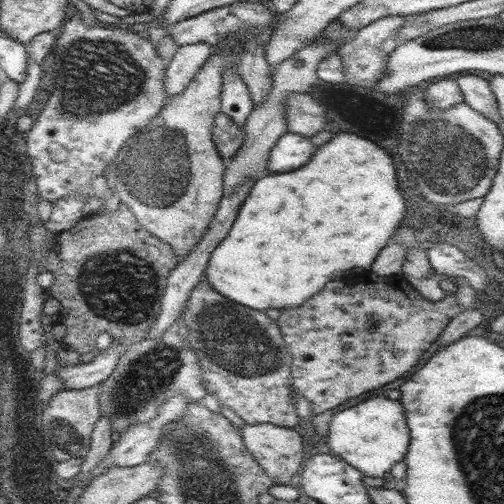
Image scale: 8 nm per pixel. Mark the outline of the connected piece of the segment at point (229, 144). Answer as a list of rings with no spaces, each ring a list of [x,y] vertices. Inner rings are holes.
[[[221,111],[216,114],[212,132],[220,157],[229,162],[243,146],[245,129]]]

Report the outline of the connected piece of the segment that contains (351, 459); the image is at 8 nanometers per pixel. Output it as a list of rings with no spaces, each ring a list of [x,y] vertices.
[[[382,394],[370,397],[355,407],[346,408],[334,414],[329,424],[328,436],[333,453],[359,470],[362,476],[372,476],[372,478],[387,478],[392,466],[404,460],[410,444],[410,428],[406,422],[404,406],[398,400],[389,399]]]

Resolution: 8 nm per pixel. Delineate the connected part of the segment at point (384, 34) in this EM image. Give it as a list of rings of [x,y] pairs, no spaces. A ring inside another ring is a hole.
[[[386,16],[368,24],[354,33],[348,42],[339,47],[339,55],[342,59],[344,75],[347,83],[358,87],[372,88],[383,76],[390,53],[398,47],[401,41],[397,40],[398,29],[404,25],[405,16]]]

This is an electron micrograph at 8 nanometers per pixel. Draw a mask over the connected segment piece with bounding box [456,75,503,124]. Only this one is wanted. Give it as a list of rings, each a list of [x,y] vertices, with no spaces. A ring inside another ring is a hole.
[[[468,75],[458,77],[456,83],[462,92],[463,102],[468,108],[476,110],[476,113],[483,115],[496,124],[503,121],[499,114],[496,98],[489,86],[489,80]]]

